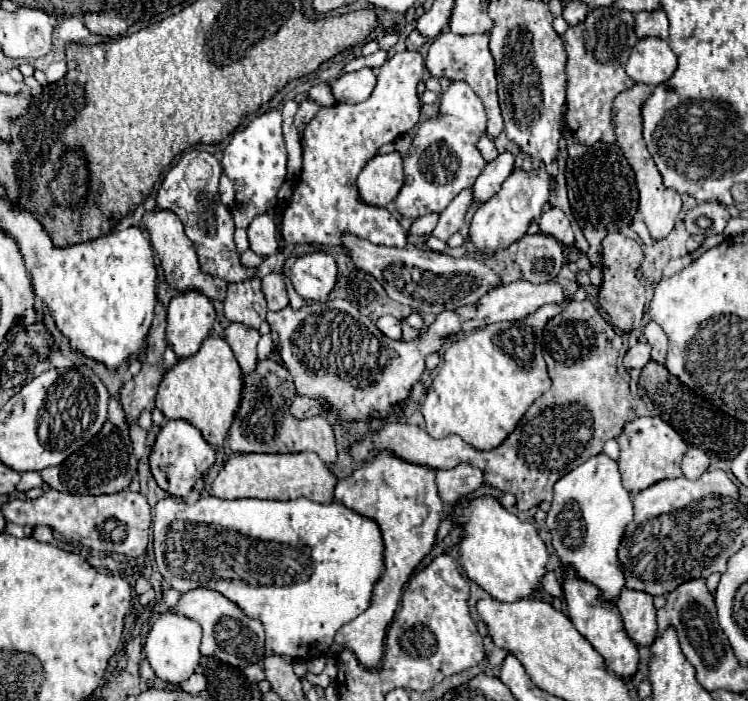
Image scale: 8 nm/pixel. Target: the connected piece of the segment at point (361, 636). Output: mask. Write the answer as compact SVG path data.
M379 451L349 477L341 479L335 487L335 501L377 521L385 541L385 573L375 587L371 607L335 635L335 643L351 649L363 667L373 669L383 657L383 639L403 595L403 585L435 545L445 509L437 493L435 469L399 459L391 451Z

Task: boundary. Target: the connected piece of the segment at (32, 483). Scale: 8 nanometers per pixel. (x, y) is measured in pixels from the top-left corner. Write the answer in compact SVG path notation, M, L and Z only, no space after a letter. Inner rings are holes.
M29 471L29 473L23 473L21 475L21 481L17 485L17 491L21 493L27 493L29 489L35 489L35 487L41 487L43 481L41 481L41 475L37 471Z

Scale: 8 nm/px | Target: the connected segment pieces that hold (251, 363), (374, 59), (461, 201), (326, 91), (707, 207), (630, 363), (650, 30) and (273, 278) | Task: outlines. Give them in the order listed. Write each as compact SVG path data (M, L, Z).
M231 323L225 331L225 339L231 345L233 353L237 355L237 361L241 363L241 369L245 371L245 375L253 375L257 369L259 337L261 337L261 333L257 329L245 327L241 323Z
M379 49L377 53L373 53L373 55L369 55L369 57L357 57L357 59L353 59L353 61L351 61L351 65L347 67L347 71L349 71L351 67L353 67L355 71L357 71L357 69L363 69L363 67L379 69L385 61L387 61L387 51Z
M467 187L439 215L439 223L433 229L433 235L441 241L447 241L453 233L461 229L461 225L465 223L465 213L469 211L471 205L473 205L473 187Z
M317 83L317 85L313 85L313 87L309 89L309 99L317 101L317 103L321 103L321 105L325 105L325 107L331 107L331 105L337 103L331 93L333 93L333 91L331 91L331 85L327 85L327 83Z
M701 203L693 209L687 211L685 215L685 227L691 235L717 235L721 233L727 223L729 223L731 215L727 211L727 207L723 207L721 203Z
M639 341L635 347L631 347L623 359L623 365L627 369L643 369L651 359L651 347L645 341Z
M663 9L653 11L653 13L637 13L635 15L635 33L639 39L643 37L659 37L667 39L669 37L669 21Z
M269 273L261 281L263 281L263 291L265 291L267 307L271 311L285 309L289 305L289 297L287 297L287 287L285 287L283 273Z

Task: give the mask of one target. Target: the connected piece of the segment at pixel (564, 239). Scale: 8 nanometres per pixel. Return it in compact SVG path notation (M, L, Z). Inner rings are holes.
M557 207L547 209L539 219L539 227L541 227L541 233L555 237L559 243L575 245L571 223L569 223L567 215L561 209L557 209Z

